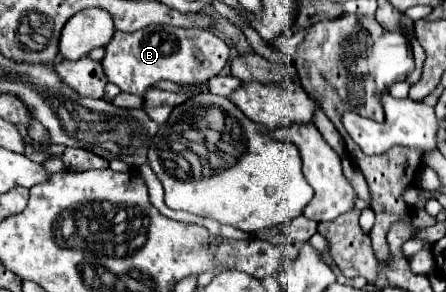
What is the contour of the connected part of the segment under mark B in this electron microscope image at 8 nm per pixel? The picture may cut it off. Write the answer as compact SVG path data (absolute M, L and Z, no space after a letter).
M148 26L132 34L114 32L112 40L106 46L106 58L102 60L106 78L116 84L122 92L130 94L144 94L154 82L170 80L176 84L202 84L208 82L212 76L218 76L226 66L230 56L228 44L210 30L184 30L184 28L168 28L168 26Z

